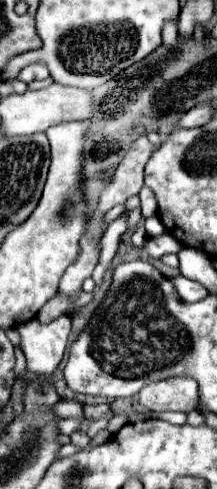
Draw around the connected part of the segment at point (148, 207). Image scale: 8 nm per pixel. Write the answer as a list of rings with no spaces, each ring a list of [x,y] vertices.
[[[144,187],[144,189],[140,191],[140,201],[142,201],[142,215],[144,215],[144,217],[156,215],[156,197],[154,197],[152,189]]]

